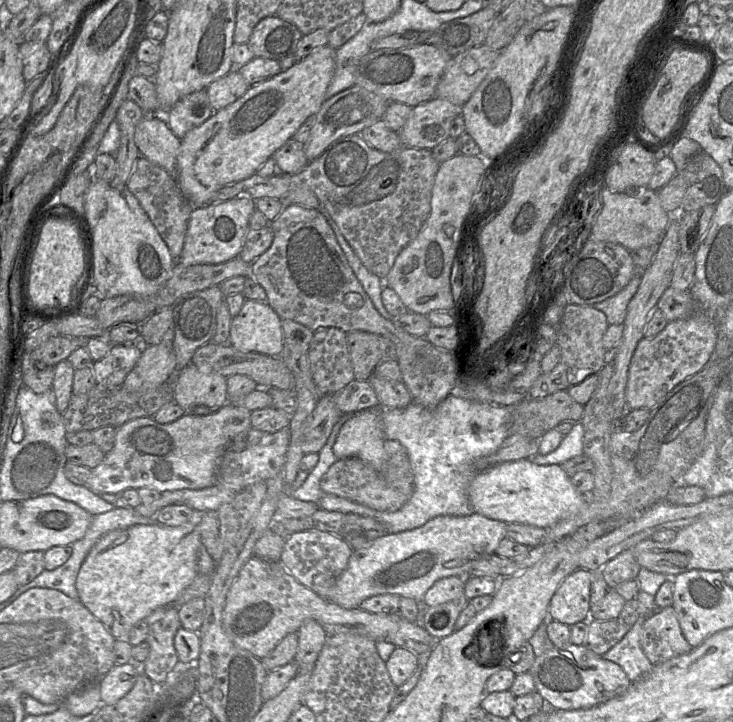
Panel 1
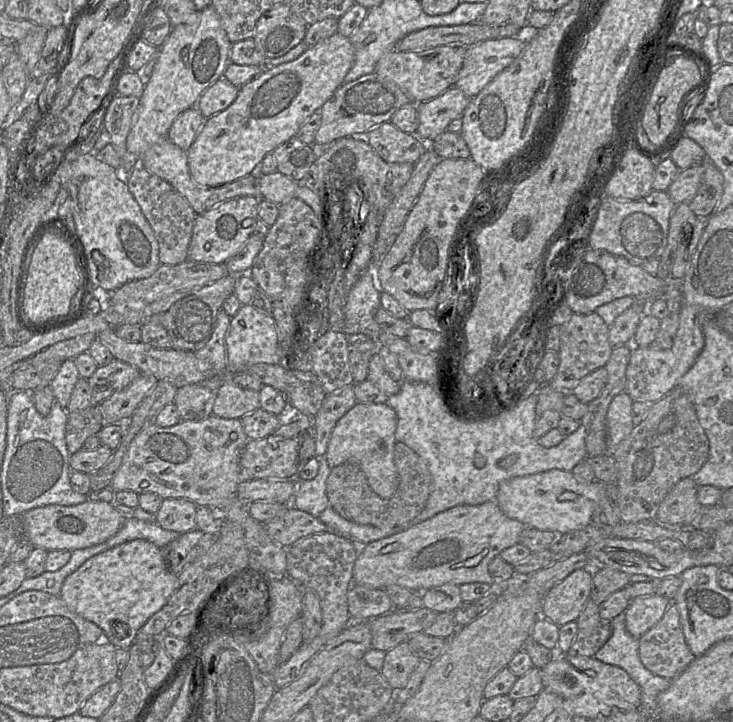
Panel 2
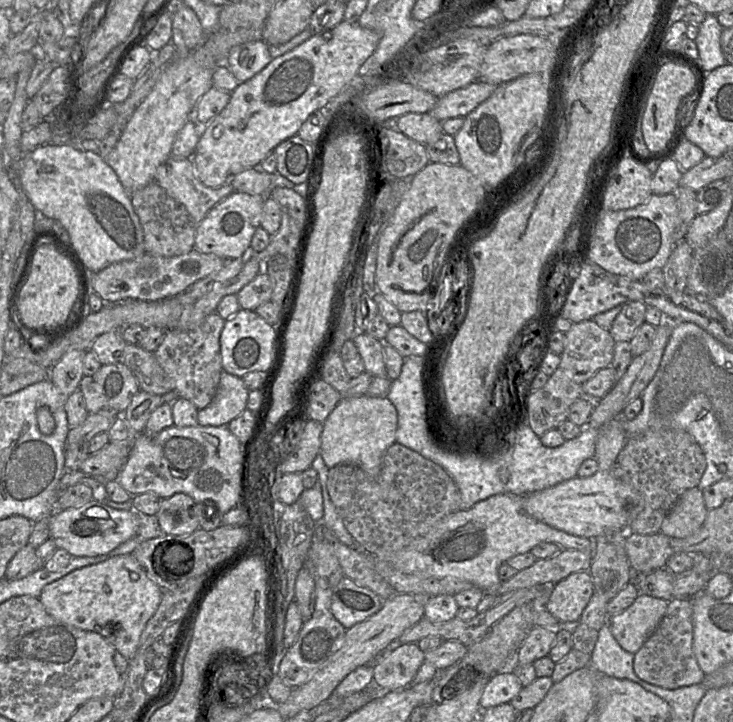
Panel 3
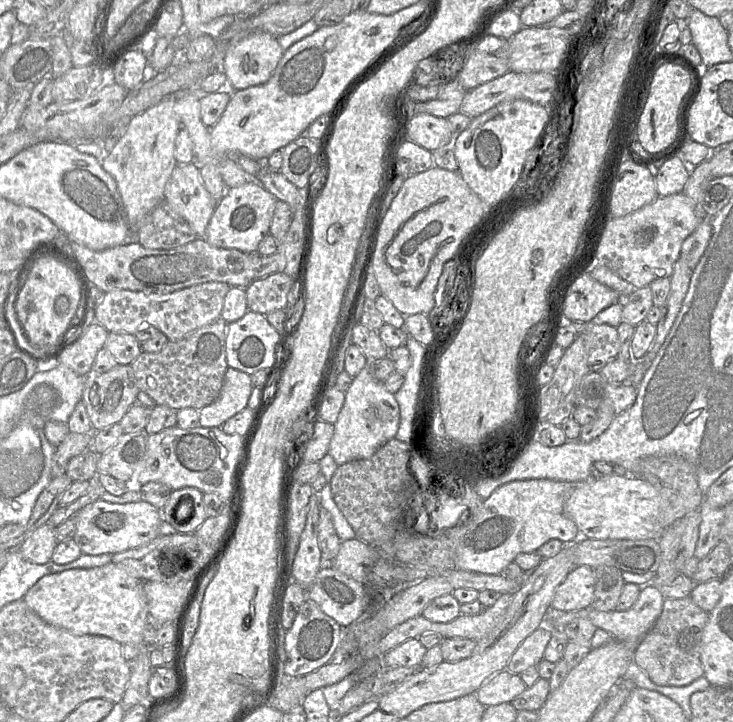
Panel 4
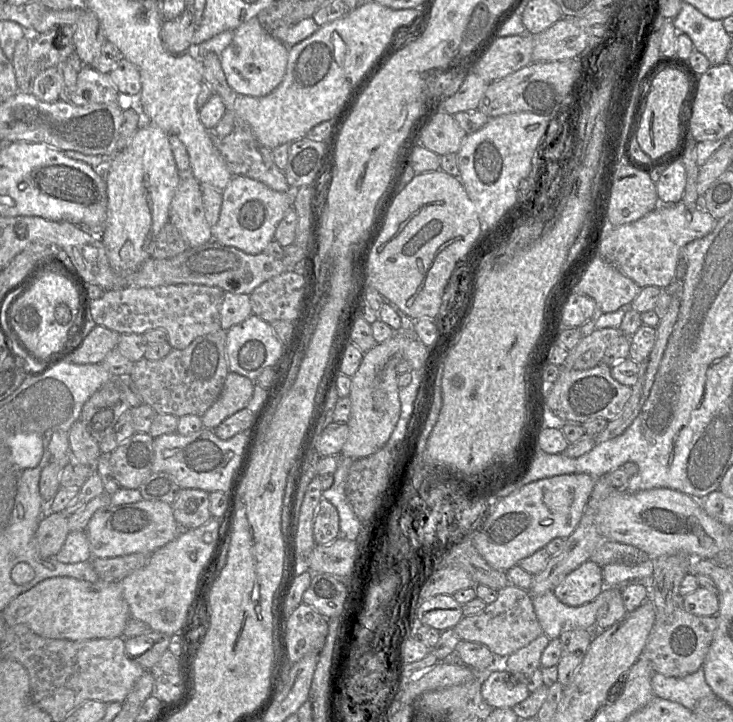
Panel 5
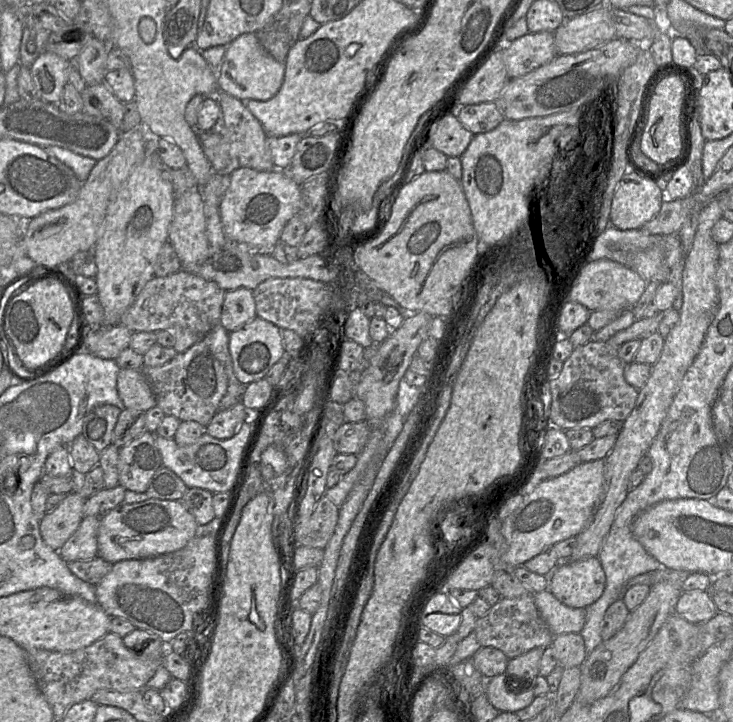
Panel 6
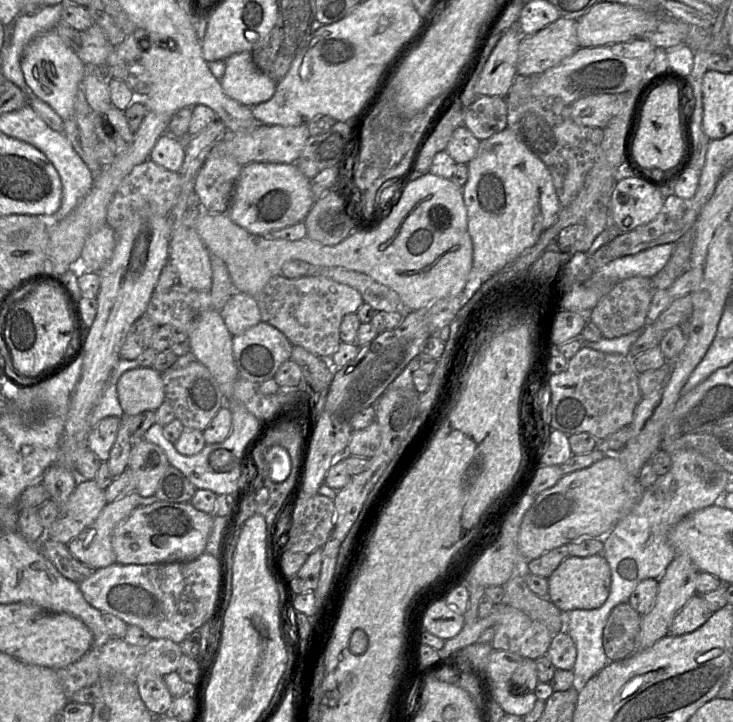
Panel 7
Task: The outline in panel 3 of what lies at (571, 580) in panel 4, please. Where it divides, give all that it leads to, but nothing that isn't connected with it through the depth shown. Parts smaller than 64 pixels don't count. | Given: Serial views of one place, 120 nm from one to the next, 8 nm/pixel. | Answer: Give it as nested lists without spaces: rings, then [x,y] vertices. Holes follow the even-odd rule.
[[[580,570],[557,582],[546,608],[563,625],[576,625],[594,593],[590,572]]]

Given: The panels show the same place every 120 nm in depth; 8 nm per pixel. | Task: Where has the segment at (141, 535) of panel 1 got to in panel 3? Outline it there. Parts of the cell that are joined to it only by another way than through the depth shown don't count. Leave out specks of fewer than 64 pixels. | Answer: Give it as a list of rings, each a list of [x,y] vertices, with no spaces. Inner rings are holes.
[[[122,554],[71,571],[47,584],[38,599],[56,620],[100,634],[117,652],[131,660],[137,651],[141,633],[156,612],[161,598],[161,587],[148,577],[132,554]]]

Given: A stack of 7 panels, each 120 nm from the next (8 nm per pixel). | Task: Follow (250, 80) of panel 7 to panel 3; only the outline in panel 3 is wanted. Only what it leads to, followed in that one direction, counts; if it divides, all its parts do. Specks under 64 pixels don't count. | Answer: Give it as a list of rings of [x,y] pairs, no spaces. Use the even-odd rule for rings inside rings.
[[[257,40],[233,47],[226,57],[226,66],[242,83],[263,70],[271,61],[269,45]]]

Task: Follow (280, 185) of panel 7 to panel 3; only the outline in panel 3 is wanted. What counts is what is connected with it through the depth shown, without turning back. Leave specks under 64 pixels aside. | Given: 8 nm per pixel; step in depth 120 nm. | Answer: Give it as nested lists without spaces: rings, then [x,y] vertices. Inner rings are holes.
[[[233,191],[214,207],[196,226],[194,248],[223,259],[247,257],[255,229],[260,226],[262,206],[266,196]]]

